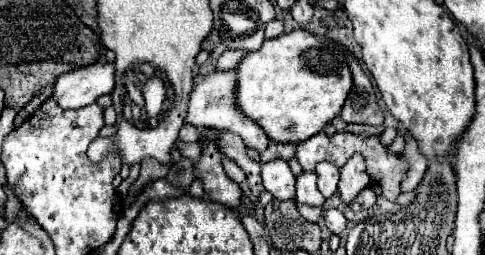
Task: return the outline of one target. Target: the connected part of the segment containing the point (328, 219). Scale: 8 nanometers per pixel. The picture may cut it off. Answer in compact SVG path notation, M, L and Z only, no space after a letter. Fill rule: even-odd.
M336 208L326 210L324 216L322 216L322 222L326 224L326 228L328 228L332 234L340 234L340 232L344 230L344 226L346 226L344 214L342 214L340 210L336 210Z

